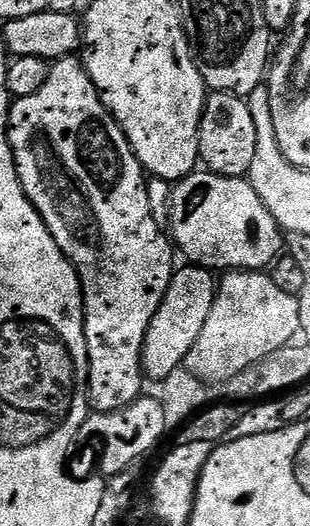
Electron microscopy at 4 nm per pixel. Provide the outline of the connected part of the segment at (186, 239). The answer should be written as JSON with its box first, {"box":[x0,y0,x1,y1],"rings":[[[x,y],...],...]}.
{"box":[170,169,286,273],"rings":[[[197,169],[173,186],[171,223],[170,235],[179,254],[181,251],[189,264],[220,273],[264,271],[286,247],[279,221],[247,178],[231,179],[207,169]]]}

